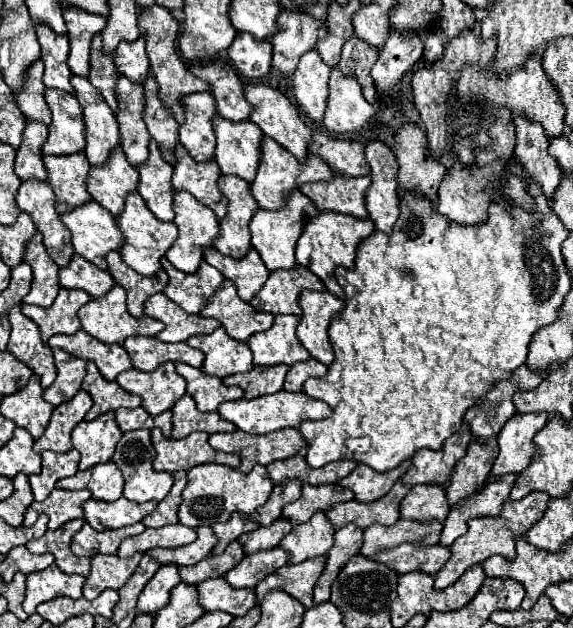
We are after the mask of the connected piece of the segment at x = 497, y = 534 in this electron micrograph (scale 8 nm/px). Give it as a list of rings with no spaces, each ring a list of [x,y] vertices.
[[[534,491],[530,495],[526,495],[524,499],[520,501],[506,501],[504,507],[502,507],[502,515],[498,519],[494,517],[478,517],[478,519],[472,519],[470,525],[468,525],[468,533],[458,537],[454,541],[454,545],[450,547],[452,551],[452,557],[448,559],[448,563],[442,567],[442,571],[436,573],[436,581],[434,581],[434,589],[446,589],[450,585],[454,585],[464,573],[466,569],[474,567],[474,565],[480,565],[482,561],[486,561],[490,555],[502,555],[506,557],[508,561],[516,557],[516,551],[514,551],[514,545],[516,545],[516,539],[522,539],[526,537],[528,529],[544,517],[546,513],[546,507],[548,507],[548,493],[540,493],[540,491]]]

